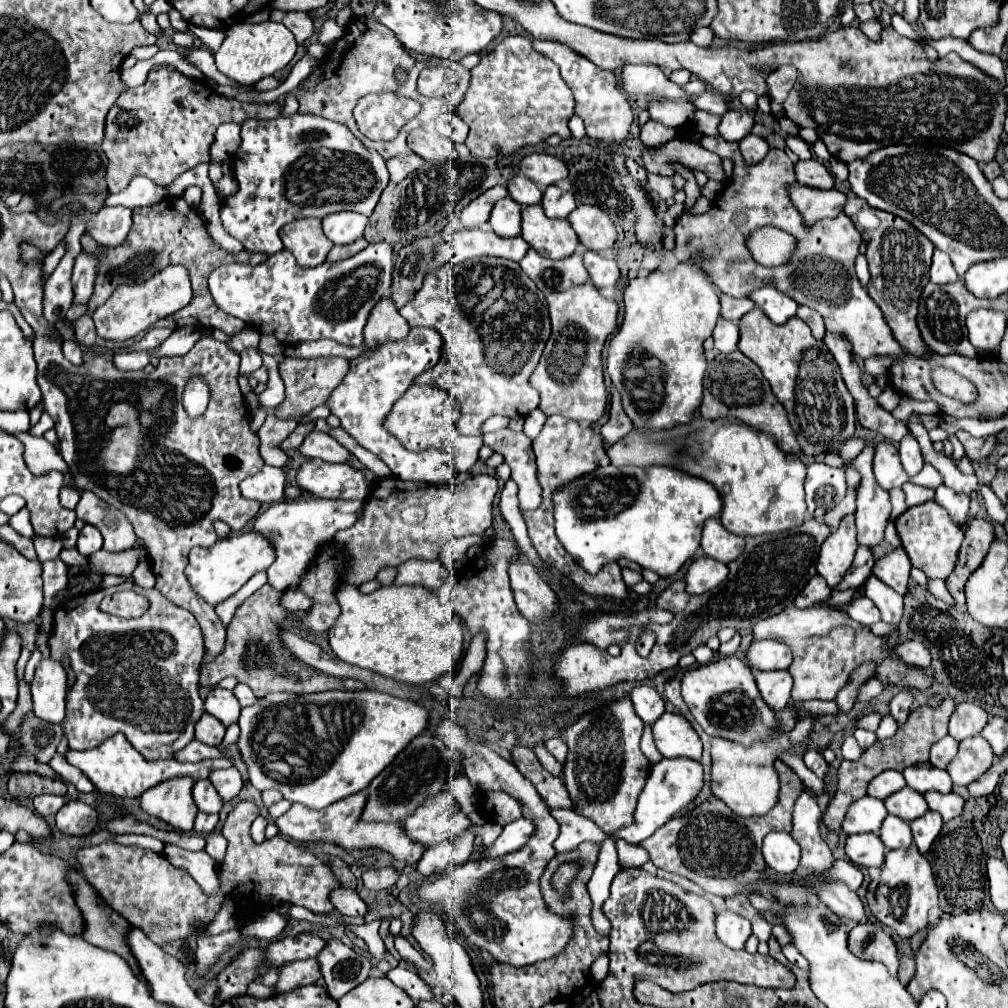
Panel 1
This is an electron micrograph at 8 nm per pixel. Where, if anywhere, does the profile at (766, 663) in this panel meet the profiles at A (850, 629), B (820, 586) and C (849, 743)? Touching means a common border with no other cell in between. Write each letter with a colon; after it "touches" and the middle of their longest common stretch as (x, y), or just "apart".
A: touches (781, 642)
B: apart
C: apart

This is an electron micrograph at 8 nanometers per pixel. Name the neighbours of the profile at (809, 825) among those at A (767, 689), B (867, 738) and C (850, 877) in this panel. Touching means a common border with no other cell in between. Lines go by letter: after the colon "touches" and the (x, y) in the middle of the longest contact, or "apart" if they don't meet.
A: apart
B: apart
C: touches (830, 868)

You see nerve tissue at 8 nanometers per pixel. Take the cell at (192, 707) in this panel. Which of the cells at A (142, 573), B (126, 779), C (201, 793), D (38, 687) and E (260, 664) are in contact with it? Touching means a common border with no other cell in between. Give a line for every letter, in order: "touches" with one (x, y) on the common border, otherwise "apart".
A: touches (140, 586)
B: touches (129, 742)
C: apart
D: touches (66, 706)
E: touches (199, 675)

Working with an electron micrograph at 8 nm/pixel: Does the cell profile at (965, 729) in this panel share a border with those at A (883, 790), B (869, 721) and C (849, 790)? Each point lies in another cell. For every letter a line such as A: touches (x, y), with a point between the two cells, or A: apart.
A: apart
B: apart
C: touches (949, 718)

